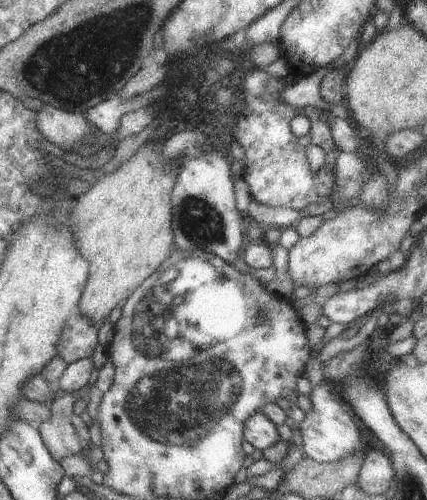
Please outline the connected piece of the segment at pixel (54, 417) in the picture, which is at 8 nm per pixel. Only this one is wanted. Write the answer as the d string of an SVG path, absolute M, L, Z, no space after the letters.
M78 391L64 392L48 404L48 419L35 426L44 447L55 460L80 451L79 433L70 424L72 405L80 398Z

